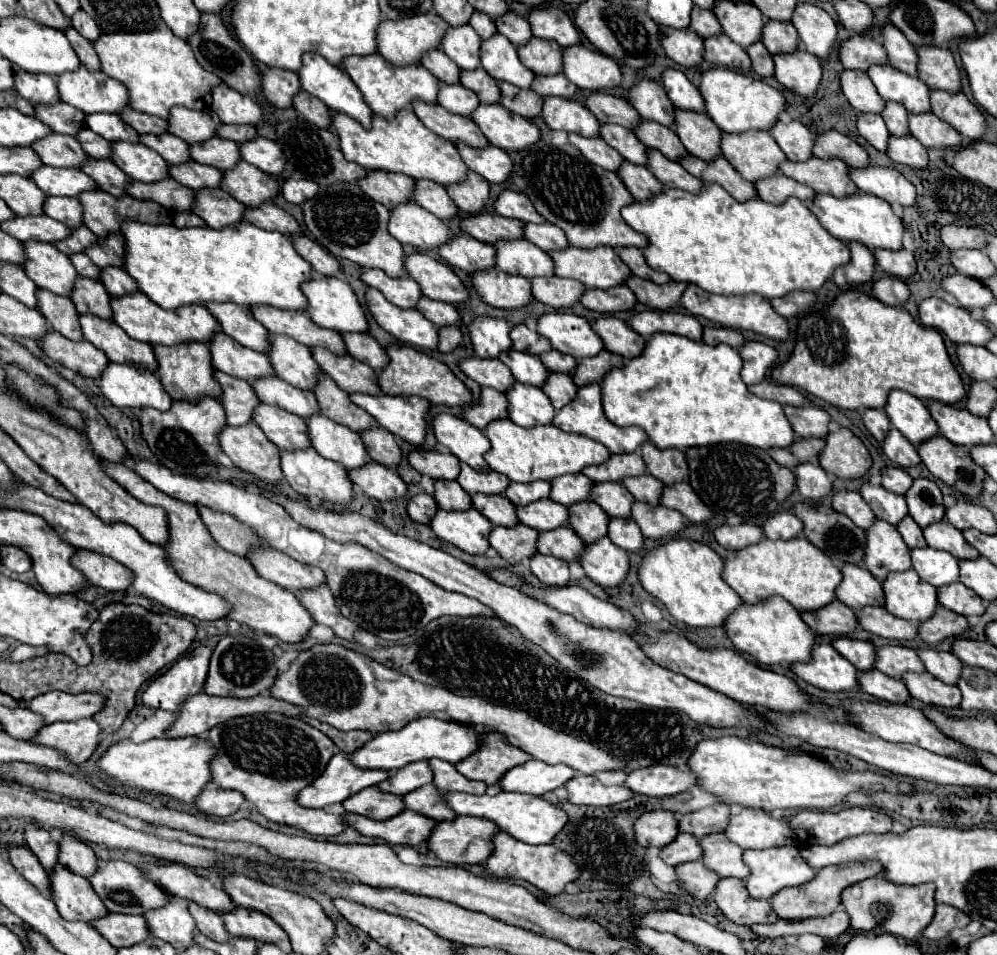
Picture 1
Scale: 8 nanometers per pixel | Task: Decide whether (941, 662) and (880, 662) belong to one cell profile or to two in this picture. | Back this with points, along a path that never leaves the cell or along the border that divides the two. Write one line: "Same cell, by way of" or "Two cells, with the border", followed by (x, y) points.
Two cells, with the border (916, 650), (919, 659), (921, 659), (923, 665), (925, 666), (926, 672)

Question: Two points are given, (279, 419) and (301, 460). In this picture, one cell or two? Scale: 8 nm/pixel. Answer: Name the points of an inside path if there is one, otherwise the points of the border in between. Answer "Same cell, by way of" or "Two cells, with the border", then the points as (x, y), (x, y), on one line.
Two cells, with the border (280, 450), (305, 450), (311, 447)

